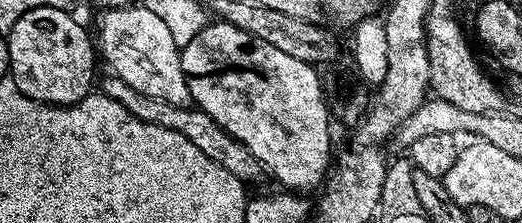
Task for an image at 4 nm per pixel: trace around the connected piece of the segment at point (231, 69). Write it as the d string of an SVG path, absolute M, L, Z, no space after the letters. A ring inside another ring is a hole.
M213 23L208 28L201 29L194 36L191 43L187 43L185 48L181 49L181 66L185 72L187 79L187 87L189 88L189 96L192 104L196 108L201 109L207 115L211 115L211 119L215 119L215 123L219 123L223 127L223 131L227 131L235 139L239 139L239 143L243 143L243 147L247 147L247 151L251 151L251 155L255 155L255 159L259 159L259 163L269 172L273 172L273 177L278 181L279 186L289 191L305 191L303 189L313 189L322 184L327 176L327 170L331 165L331 153L329 157L329 112L330 106L326 105L285 105L285 54L281 54L279 49L271 47L269 49L261 49L263 41L256 38L253 41L221 41L221 23Z

